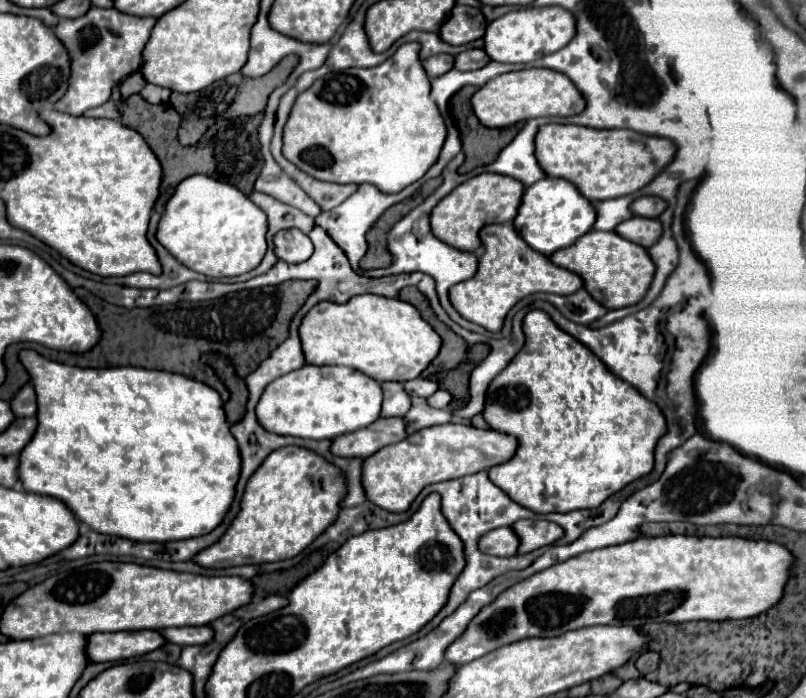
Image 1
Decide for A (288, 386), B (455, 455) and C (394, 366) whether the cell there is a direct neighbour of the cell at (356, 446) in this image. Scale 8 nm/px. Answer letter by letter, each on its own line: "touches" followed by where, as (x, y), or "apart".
A: touches (357, 430)
B: touches (385, 446)
C: apart

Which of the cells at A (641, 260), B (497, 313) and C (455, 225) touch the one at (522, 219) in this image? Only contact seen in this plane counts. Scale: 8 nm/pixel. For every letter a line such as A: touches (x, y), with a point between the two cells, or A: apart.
A: touches (570, 244)
B: touches (527, 242)
C: touches (519, 205)

